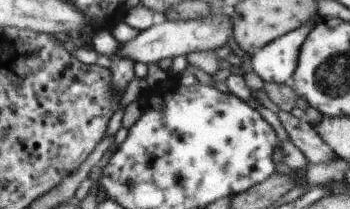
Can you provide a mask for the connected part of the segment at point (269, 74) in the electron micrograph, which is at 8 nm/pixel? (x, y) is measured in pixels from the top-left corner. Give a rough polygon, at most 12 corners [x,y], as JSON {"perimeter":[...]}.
{"perimeter":[[314,23],[249,56],[264,83],[289,83]]}

